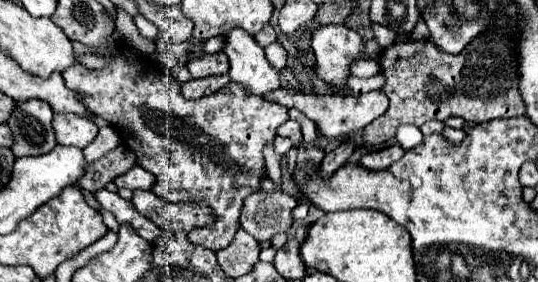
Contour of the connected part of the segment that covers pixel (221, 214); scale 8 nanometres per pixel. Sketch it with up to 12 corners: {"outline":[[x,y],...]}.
{"outline":[[121,50],[65,70],[167,202],[189,242],[227,248],[285,106],[233,82],[185,100]]}

